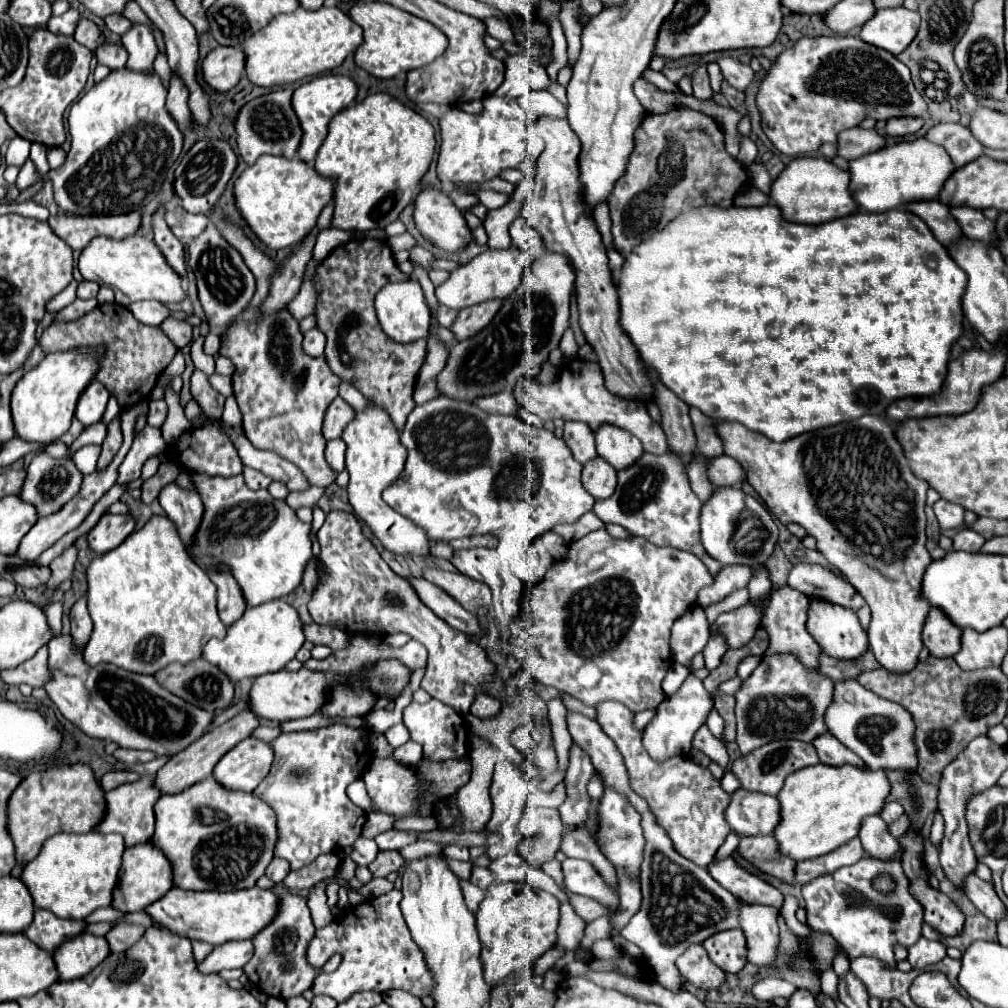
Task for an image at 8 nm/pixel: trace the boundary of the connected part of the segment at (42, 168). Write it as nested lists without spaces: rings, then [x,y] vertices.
[[[33,143],[31,145],[31,161],[35,163],[35,167],[39,167],[39,173],[47,173],[49,171],[49,163],[47,163],[47,147],[41,143]]]

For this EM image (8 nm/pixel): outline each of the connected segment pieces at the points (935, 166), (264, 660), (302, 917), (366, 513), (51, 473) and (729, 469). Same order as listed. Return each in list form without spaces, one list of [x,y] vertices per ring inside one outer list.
[[[925,137],[915,141],[899,141],[895,145],[883,147],[881,151],[849,161],[849,191],[859,209],[869,213],[905,209],[905,205],[915,201],[937,199],[943,181],[953,169],[955,167],[945,149],[927,141]]]
[[[275,599],[257,607],[249,607],[243,617],[227,629],[225,639],[213,637],[207,641],[201,657],[219,667],[231,681],[243,681],[285,669],[285,665],[301,649],[303,641],[305,637],[297,611],[283,599]]]
[[[275,885],[271,891],[279,897],[279,911],[275,919],[271,921],[271,925],[261,929],[253,937],[255,955],[243,967],[243,971],[247,973],[253,987],[267,993],[269,997],[291,999],[291,997],[301,995],[305,989],[309,989],[317,975],[315,969],[311,969],[311,965],[307,965],[305,961],[305,951],[311,937],[315,935],[315,925],[311,921],[311,913],[309,913],[305,897],[289,893],[283,885]]]
[[[369,403],[369,407],[363,413],[357,413],[355,419],[347,425],[341,439],[347,443],[345,467],[349,469],[351,475],[347,485],[347,495],[349,495],[349,503],[355,507],[355,515],[359,515],[371,527],[373,535],[377,535],[377,539],[385,549],[397,555],[413,555],[421,559],[433,557],[431,539],[427,537],[425,529],[417,527],[411,519],[399,515],[393,507],[389,507],[381,499],[381,493],[399,479],[407,461],[407,449],[403,449],[403,443],[399,441],[399,433],[393,427],[389,415],[381,407]]]
[[[41,451],[33,457],[33,461],[27,467],[27,481],[23,485],[21,497],[25,501],[31,501],[39,509],[39,517],[45,517],[49,513],[59,511],[69,499],[73,499],[79,493],[81,481],[83,481],[83,473],[77,469],[77,465],[73,465],[71,459],[67,457],[53,459],[45,451]]]
[[[721,455],[709,463],[709,481],[713,485],[737,485],[747,481],[747,469],[733,457]]]

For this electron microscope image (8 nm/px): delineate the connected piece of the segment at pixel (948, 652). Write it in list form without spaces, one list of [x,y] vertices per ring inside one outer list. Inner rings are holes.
[[[931,609],[923,627],[923,645],[933,657],[953,657],[961,649],[961,629],[941,609]]]

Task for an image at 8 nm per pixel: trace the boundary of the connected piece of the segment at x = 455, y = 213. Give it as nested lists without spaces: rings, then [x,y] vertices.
[[[421,191],[415,199],[413,217],[421,235],[443,251],[459,251],[473,243],[463,213],[443,191]]]

